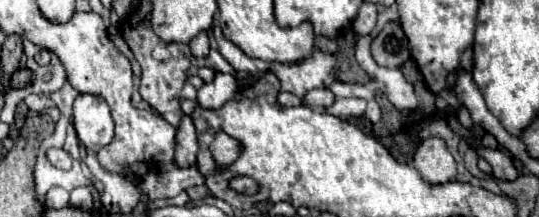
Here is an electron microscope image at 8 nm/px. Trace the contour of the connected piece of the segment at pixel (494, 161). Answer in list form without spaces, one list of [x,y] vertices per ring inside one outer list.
[[[485,149],[485,153],[481,153],[489,165],[493,167],[493,175],[497,179],[507,179],[507,181],[513,181],[517,177],[517,169],[513,165],[513,159],[509,155],[505,155],[503,151],[491,151],[491,149]]]

